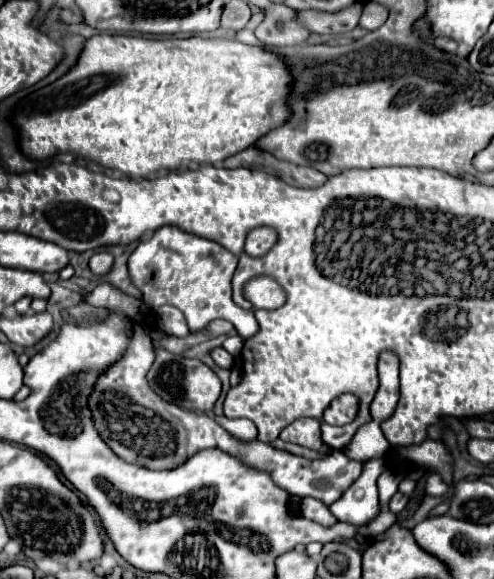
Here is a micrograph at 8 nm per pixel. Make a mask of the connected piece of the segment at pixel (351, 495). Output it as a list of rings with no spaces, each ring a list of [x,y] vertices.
[[[368,459],[364,461],[362,475],[348,487],[348,491],[330,505],[332,515],[338,521],[364,527],[380,513],[380,499],[376,493],[376,479],[380,473],[388,469],[388,461],[384,459]]]

